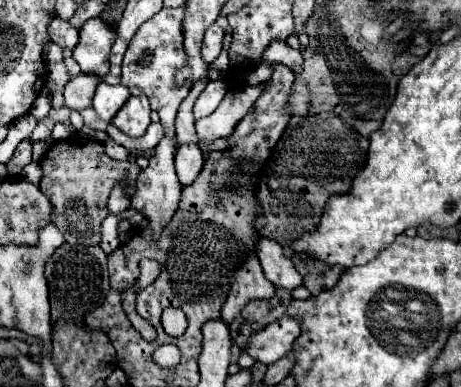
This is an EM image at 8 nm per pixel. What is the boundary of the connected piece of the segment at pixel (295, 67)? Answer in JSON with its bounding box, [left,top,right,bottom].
[264,41,304,73]

